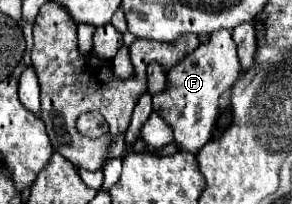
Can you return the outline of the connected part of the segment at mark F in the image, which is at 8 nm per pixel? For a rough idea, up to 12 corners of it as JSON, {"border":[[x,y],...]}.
{"border":[[230,31],[168,71],[154,111],[178,149],[210,139],[218,97],[240,75]]}

